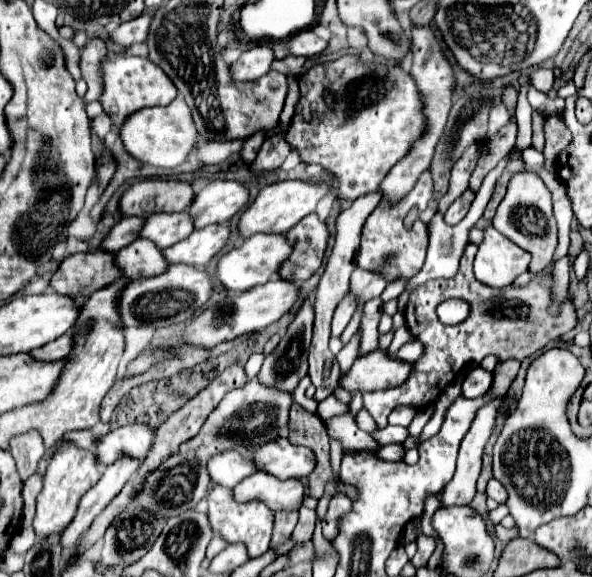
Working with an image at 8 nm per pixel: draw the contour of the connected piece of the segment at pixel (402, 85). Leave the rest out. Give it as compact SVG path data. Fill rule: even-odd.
M343 56L339 60L332 62L321 62L313 64L307 68L301 76L301 100L297 104L295 116L291 120L291 126L285 132L285 140L295 148L301 156L301 162L305 164L319 164L323 166L329 174L337 178L337 188L335 194L339 200L355 200L361 194L369 194L371 190L377 190L387 172L395 166L403 154L407 154L411 142L419 138L423 130L423 112L421 112L421 98L415 86L415 80L411 74L403 72L401 68L385 68L383 64L361 64L357 56ZM331 88L339 96L339 102L335 110L327 108L323 102L323 90Z

